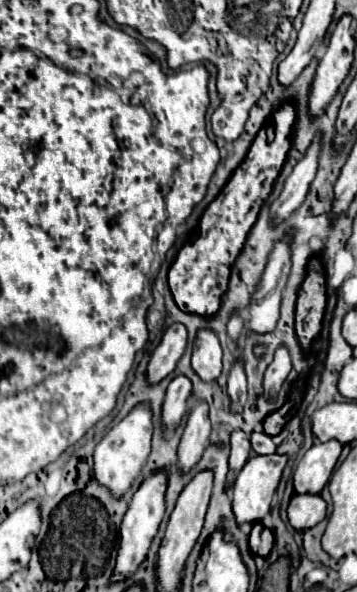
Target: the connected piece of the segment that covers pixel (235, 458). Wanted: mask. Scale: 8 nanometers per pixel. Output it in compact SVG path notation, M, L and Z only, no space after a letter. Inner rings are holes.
M233 431L231 433L231 453L229 453L229 471L241 471L251 455L251 445L245 433Z

